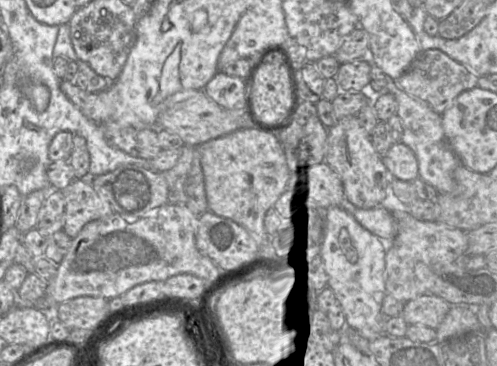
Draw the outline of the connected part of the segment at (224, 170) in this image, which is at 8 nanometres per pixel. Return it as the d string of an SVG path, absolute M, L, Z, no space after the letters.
M256 127L242 128L198 146L208 209L246 228L259 246L265 245L266 212L287 189L288 168L276 134Z

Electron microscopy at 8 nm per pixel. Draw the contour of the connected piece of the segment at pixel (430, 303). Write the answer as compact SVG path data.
M426 294L405 303L402 318L408 326L426 326L437 330L451 305L440 297Z

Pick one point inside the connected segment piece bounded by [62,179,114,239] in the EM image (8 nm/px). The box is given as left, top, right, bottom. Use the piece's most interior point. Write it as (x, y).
(83, 204)

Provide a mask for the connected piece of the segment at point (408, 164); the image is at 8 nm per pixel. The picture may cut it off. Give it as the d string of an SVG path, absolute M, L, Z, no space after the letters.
M403 143L393 144L382 160L393 179L413 183L419 178L417 158Z

